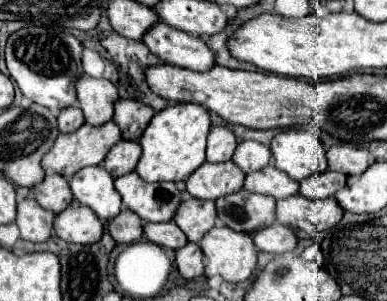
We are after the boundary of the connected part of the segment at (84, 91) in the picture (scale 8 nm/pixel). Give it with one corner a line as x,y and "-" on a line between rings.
81,74
77,78
77,102
85,114
85,122
99,126
113,118
113,106
119,100
117,88
105,78
91,78

